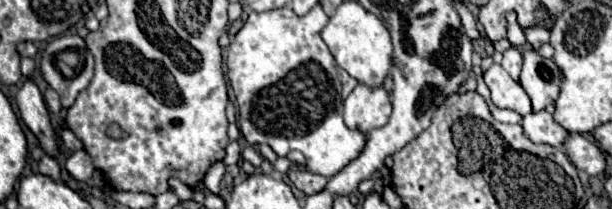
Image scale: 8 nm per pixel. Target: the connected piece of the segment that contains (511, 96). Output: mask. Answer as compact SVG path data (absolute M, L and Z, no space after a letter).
M493 64L483 74L485 84L491 90L491 100L497 108L509 108L519 114L531 112L531 98L519 82L515 82L499 64Z

